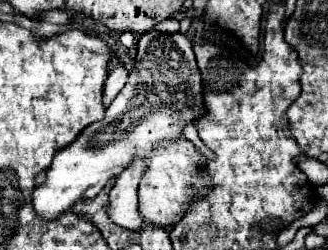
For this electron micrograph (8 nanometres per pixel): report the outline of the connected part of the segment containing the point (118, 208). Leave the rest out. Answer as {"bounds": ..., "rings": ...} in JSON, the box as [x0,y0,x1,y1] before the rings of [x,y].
{"bounds":[107,160,147,232],"rings":[[[135,160],[135,164],[127,168],[127,172],[121,172],[121,176],[117,178],[115,186],[109,192],[107,214],[111,222],[117,224],[119,228],[125,228],[131,232],[143,230],[143,220],[137,212],[137,204],[139,204],[137,188],[145,170],[147,170],[147,164],[143,164],[143,160]]]}

